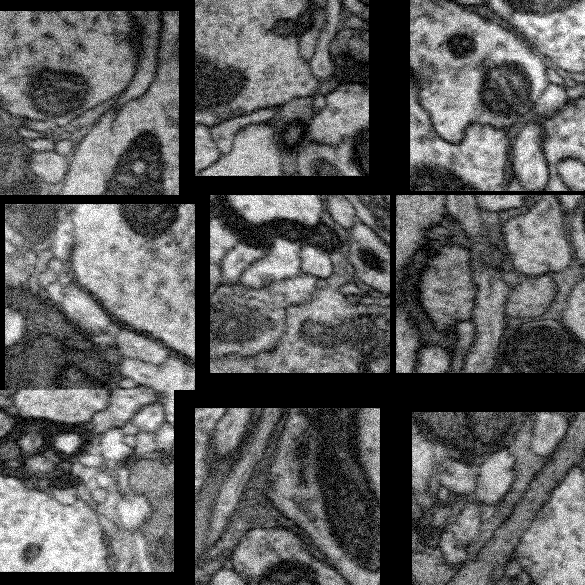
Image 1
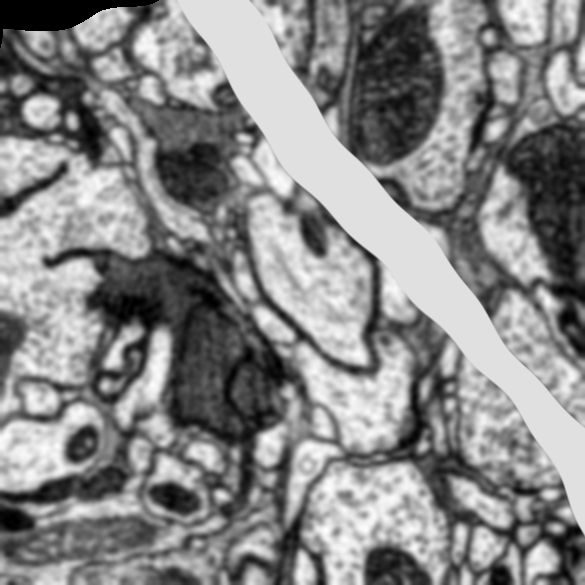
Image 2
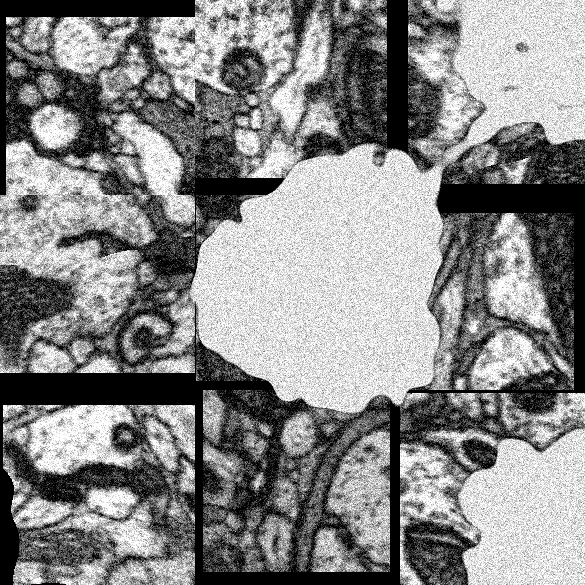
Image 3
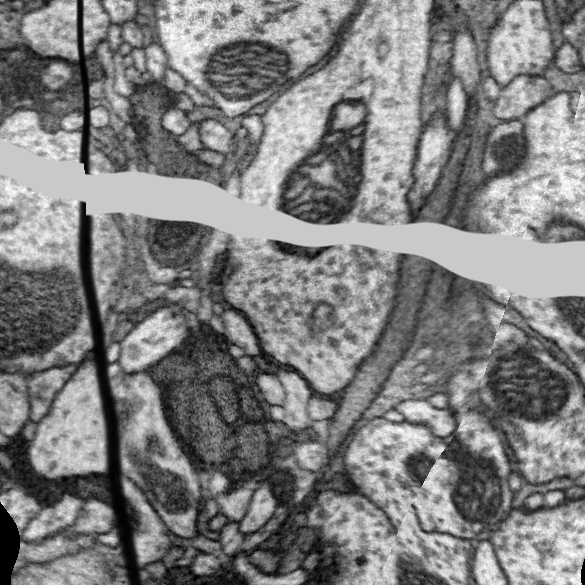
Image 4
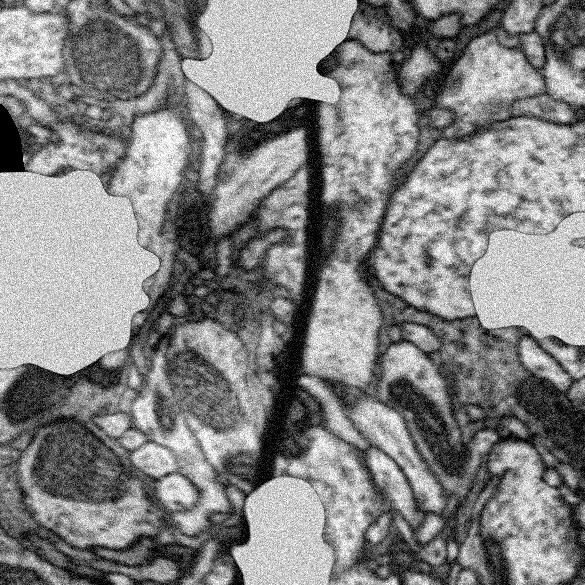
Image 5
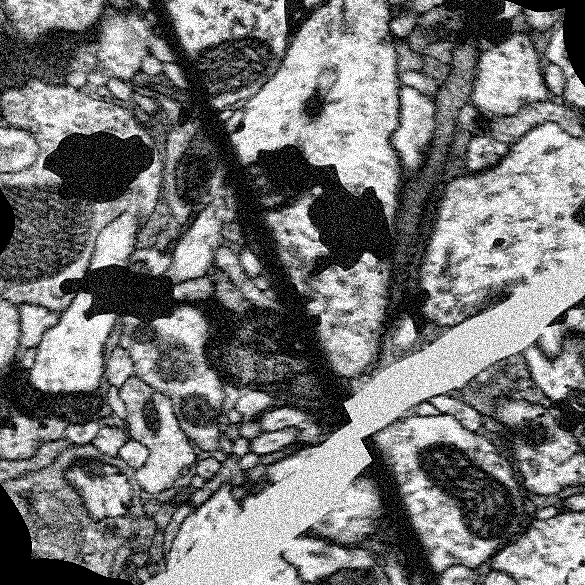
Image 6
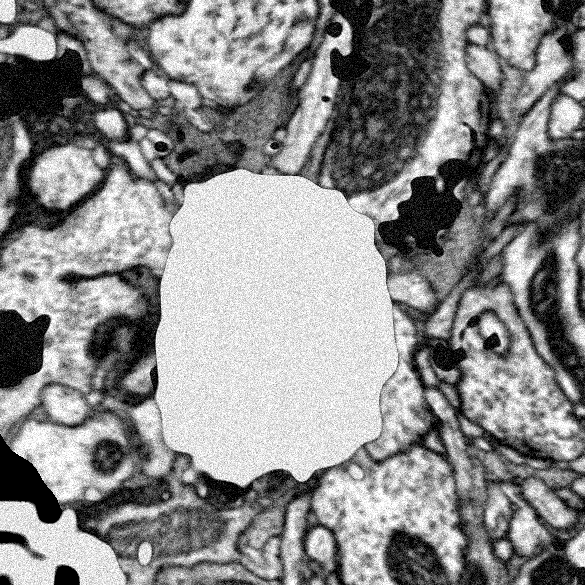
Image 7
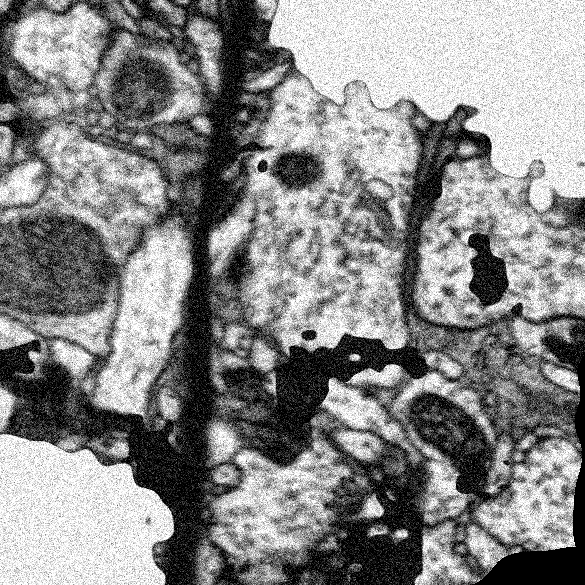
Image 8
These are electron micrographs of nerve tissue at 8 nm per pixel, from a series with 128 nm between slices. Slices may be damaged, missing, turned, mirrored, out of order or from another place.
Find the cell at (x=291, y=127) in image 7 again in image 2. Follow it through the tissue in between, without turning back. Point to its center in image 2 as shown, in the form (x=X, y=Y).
(x=333, y=23)

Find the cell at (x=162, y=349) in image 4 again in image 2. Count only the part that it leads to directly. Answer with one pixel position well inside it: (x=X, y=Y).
(x=145, y=392)

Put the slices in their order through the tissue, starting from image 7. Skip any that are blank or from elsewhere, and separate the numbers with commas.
7, 2, 3, 1, 4, 6, 8, 5

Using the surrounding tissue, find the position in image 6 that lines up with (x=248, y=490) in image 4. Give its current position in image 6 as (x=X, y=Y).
(x=280, y=413)

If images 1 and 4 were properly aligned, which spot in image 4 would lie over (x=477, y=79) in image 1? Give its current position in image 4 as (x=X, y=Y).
(x=454, y=481)

